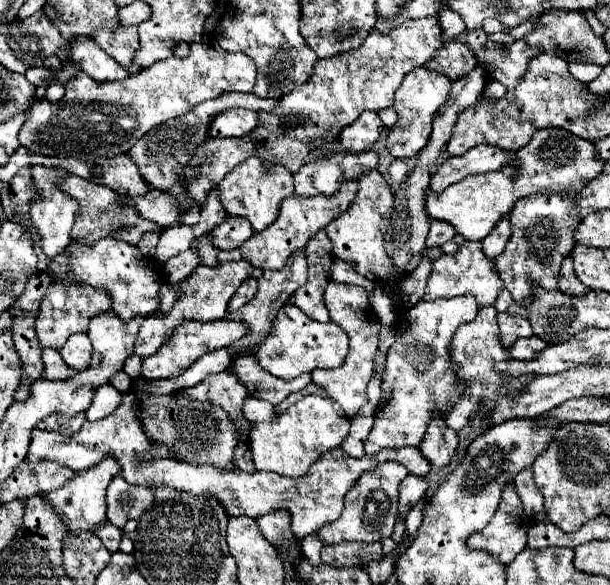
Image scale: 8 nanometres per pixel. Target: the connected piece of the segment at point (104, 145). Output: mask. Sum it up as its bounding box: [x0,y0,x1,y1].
[19,37,255,157]

